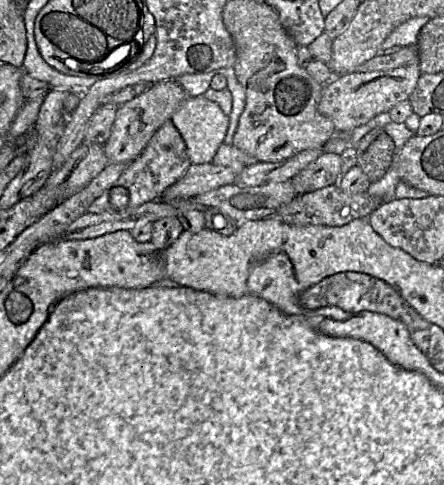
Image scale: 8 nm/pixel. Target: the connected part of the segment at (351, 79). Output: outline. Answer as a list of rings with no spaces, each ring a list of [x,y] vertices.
[[[418,64],[385,71],[357,72],[335,76],[323,88],[318,111],[329,118],[337,133],[350,133],[381,113],[388,113],[398,103],[408,100],[421,76]]]

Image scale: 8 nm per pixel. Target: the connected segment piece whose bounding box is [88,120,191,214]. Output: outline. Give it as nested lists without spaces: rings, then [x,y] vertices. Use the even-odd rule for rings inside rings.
[[[168,120],[155,132],[141,154],[127,165],[120,177],[90,205],[88,212],[94,214],[101,214],[103,211],[116,212],[109,202],[109,195],[111,189],[117,186],[128,190],[129,208],[159,200],[164,190],[181,178],[190,165],[186,143],[172,120]]]

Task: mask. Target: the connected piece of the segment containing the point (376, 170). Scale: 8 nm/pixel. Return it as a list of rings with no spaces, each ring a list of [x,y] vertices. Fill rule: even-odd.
[[[373,128],[357,145],[357,165],[375,183],[387,173],[395,154],[392,138],[383,129]]]

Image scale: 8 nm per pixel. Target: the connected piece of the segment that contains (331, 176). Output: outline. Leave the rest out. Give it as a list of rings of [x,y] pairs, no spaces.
[[[322,153],[315,161],[295,175],[291,182],[298,195],[337,185],[342,175],[341,166],[341,155]]]

